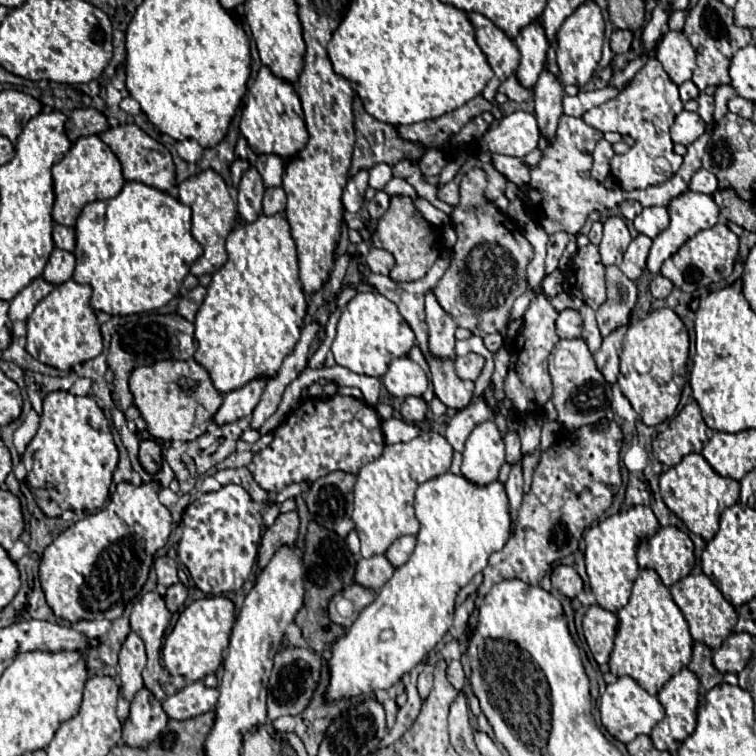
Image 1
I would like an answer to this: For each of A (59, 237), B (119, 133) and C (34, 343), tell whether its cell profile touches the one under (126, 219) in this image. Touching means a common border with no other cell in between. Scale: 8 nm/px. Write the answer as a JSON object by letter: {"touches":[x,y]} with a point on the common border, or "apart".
{"A":{"touches":[75,238]},"B":{"touches":[149,186]},"C":{"touches":[91,292]}}

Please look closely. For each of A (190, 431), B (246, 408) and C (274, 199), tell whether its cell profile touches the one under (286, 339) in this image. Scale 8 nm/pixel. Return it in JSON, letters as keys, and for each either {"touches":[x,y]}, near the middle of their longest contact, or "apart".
{"A":{"touches":[209,375]},"B":{"touches":[245,384]},"C":{"touches":[272,215]}}

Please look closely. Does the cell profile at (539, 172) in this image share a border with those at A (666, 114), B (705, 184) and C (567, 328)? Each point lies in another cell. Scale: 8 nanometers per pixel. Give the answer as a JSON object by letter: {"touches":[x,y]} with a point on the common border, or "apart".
{"A":{"touches":[650,185]},"B":{"touches":[689,181]},"C":"apart"}

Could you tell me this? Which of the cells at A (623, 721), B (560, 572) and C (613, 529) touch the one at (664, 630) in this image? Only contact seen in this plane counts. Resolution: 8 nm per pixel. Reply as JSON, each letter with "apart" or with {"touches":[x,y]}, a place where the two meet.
{"A":{"touches":[638,684]},"B":"apart","C":{"touches":[630,593]}}

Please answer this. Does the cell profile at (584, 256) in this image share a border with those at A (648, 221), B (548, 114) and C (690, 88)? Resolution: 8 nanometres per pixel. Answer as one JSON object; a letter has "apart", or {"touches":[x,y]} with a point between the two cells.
{"A":"apart","B":"apart","C":"apart"}

